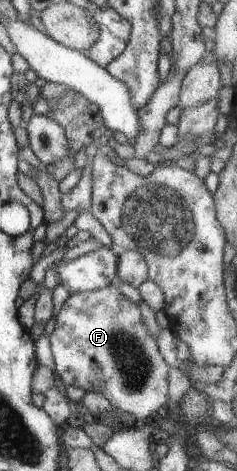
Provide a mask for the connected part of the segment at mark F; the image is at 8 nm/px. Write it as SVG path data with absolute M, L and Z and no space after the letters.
M116 284L99 290L70 294L58 313L54 330L49 336L55 363L54 372L60 376L62 386L75 385L83 387L87 392L98 392L115 408L141 422L158 416L165 409L169 365L160 353L157 339L148 335L138 305L124 296Z

